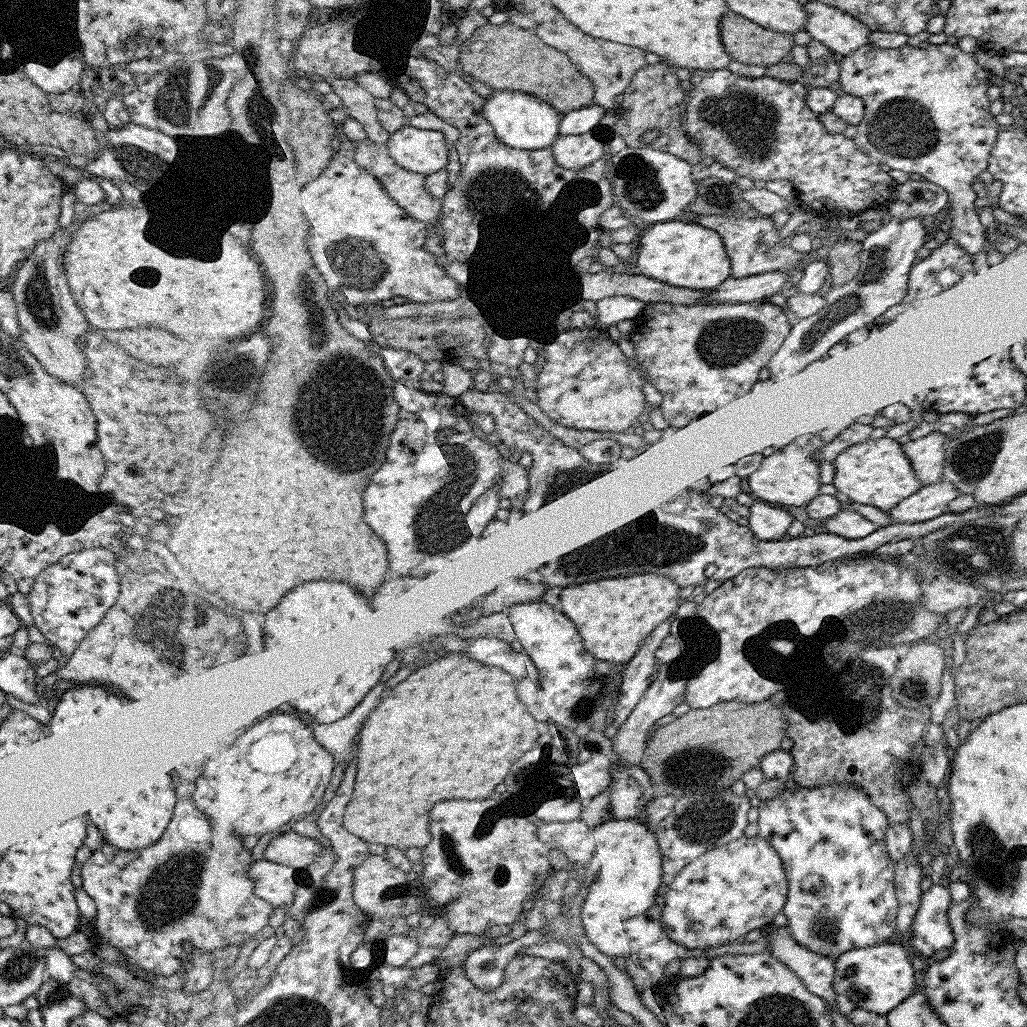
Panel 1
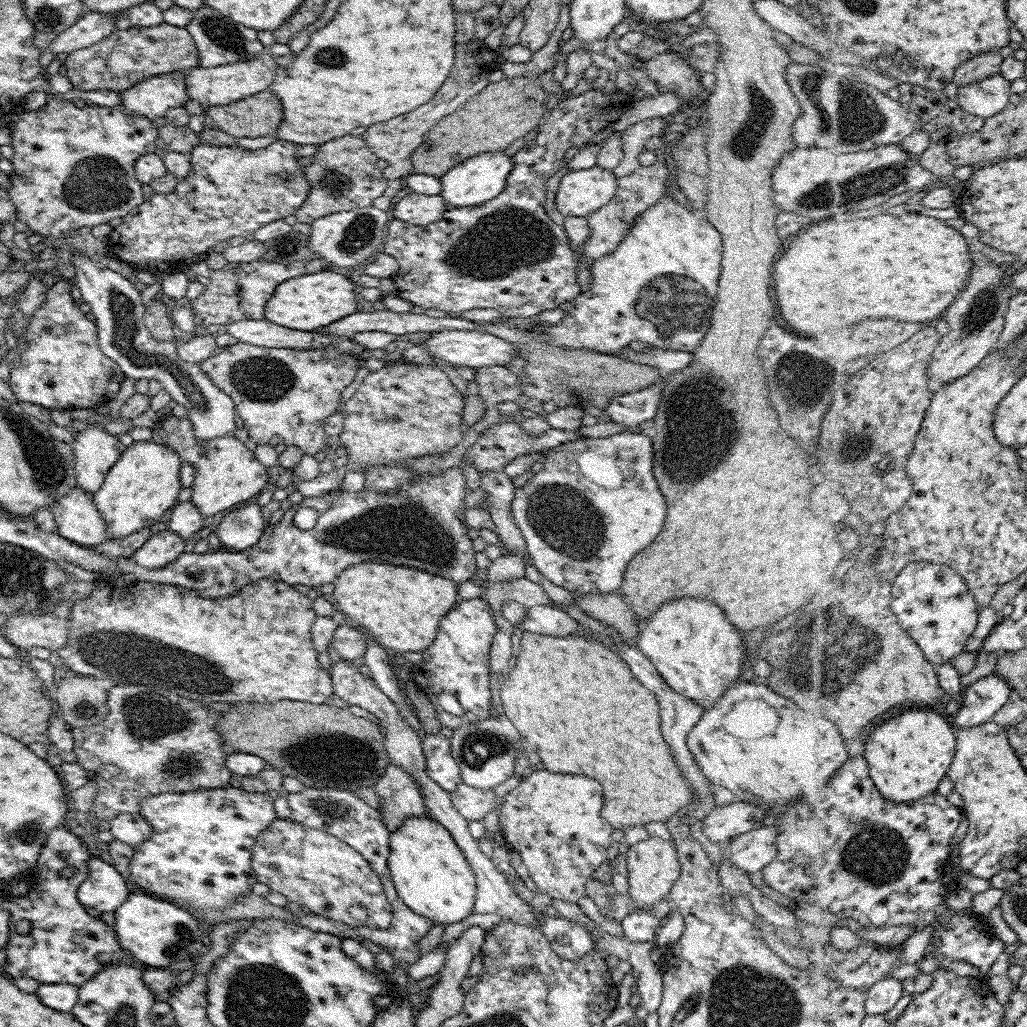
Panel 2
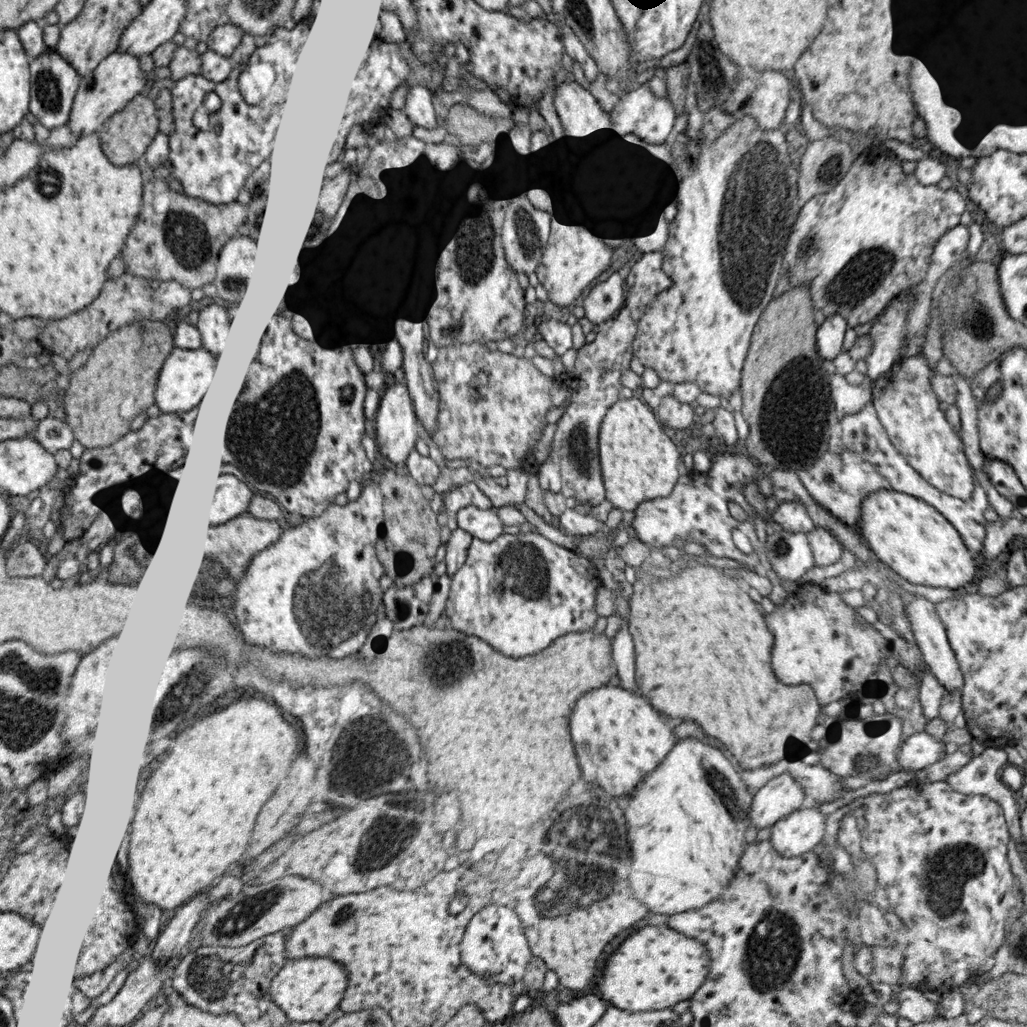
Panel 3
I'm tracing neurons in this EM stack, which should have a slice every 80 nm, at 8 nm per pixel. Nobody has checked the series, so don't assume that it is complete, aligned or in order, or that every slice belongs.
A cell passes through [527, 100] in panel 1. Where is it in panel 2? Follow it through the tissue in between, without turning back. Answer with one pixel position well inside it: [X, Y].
[477, 180]

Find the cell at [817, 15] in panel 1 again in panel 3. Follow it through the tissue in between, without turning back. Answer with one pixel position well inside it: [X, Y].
[159, 22]

